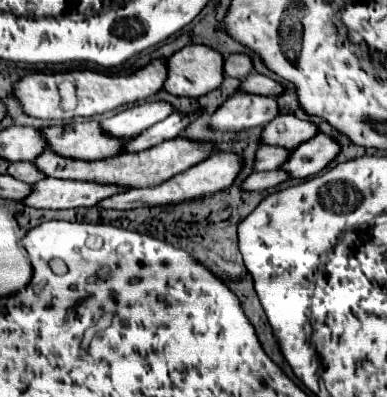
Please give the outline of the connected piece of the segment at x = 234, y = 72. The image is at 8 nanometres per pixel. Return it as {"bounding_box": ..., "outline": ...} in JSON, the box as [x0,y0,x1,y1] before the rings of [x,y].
{"bounding_box":[224,54,252,78],"outline":[[[230,54],[224,64],[224,76],[246,78],[248,72],[252,72],[252,68],[252,58],[248,54]]]}

